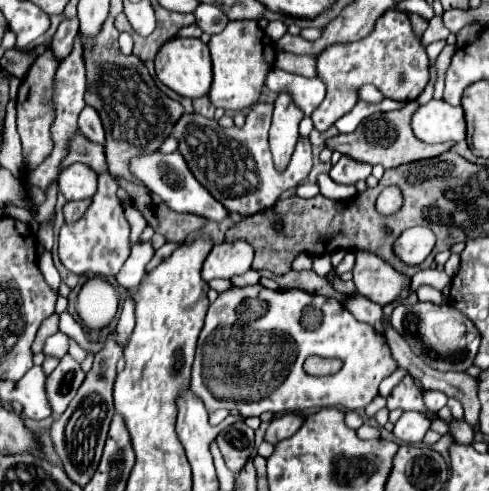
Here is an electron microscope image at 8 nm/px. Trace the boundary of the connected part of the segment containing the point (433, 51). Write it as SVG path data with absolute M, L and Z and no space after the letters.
M440 40L437 42L433 42L426 47L426 52L429 59L430 79L433 81L433 83L435 83L437 79L436 60L445 46L446 40Z

